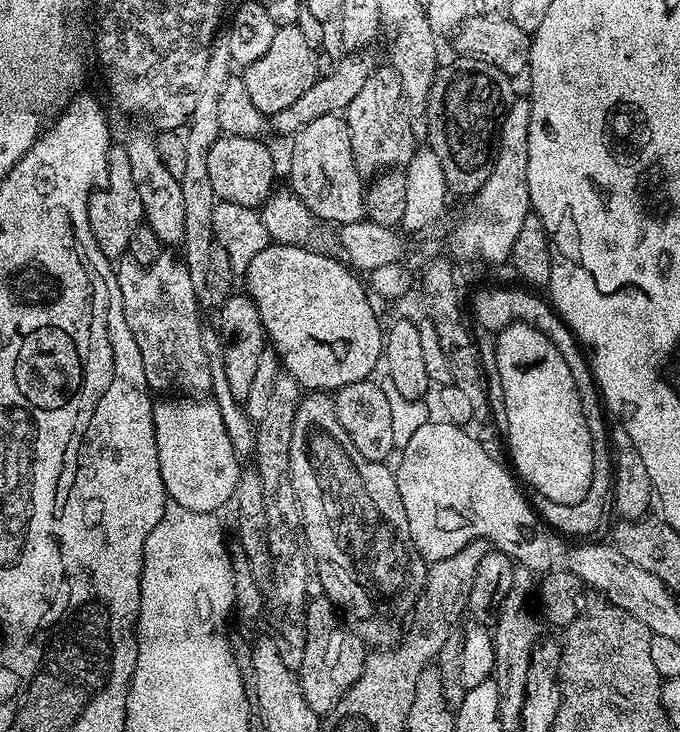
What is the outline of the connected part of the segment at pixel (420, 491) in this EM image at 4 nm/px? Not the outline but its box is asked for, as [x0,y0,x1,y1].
[394,423,556,574]

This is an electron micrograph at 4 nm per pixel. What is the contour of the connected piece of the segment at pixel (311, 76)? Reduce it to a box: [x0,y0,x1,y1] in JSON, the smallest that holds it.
[242,26,318,118]

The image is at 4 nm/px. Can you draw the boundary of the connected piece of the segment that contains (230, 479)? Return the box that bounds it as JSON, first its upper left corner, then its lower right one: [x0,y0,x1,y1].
[152,396,242,513]

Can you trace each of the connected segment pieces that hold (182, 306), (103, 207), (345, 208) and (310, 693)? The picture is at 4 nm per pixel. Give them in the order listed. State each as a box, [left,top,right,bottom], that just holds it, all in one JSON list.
[[116,254,212,394],[88,143,145,258],[288,114,366,225],[298,594,366,714]]

